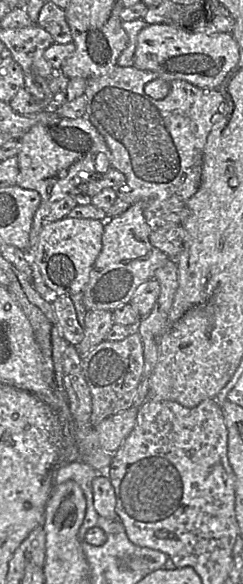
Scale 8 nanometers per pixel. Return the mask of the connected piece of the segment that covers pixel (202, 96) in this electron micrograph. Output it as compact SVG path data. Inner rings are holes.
M132 65L132 66L129 66L129 67L115 66L107 74L102 75L102 76L96 78L96 79L88 80L88 84L87 84L86 90L84 92L84 96L86 97L86 102L87 102L86 114L85 114L84 118L87 118L93 124L93 126L97 129L97 131L102 135L102 137L104 138L104 140L105 140L105 142L106 142L106 144L107 144L107 146L110 150L110 153L111 153L111 166L113 168L117 169L118 171L120 171L121 173L123 173L126 177L125 184L123 184L123 186L120 187L120 189L119 189L119 193L118 193L119 198L121 198L123 200L126 200L128 204L134 204L134 203L139 202L139 201L144 202L145 203L145 209L143 211L143 215L144 215L144 218L147 220L147 222L150 225L151 225L152 221L154 221L155 219L158 219L161 216L164 216L166 214L170 214L170 213L185 214L185 216L186 216L186 213L187 214L190 213L190 210L187 208L186 204L187 204L188 200L197 192L197 190L200 187L201 179L202 179L202 168L203 168L203 150L204 150L204 147L205 147L205 144L206 144L207 137L209 135L212 127L213 127L213 124L215 122L217 122L218 119L219 119L219 111L220 111L220 107L223 103L223 95L219 91L219 89L201 89L201 88L193 86L192 84L189 84L188 82L181 81L181 80L174 80L174 81L171 81L171 82L167 82L167 81L161 79L160 75L157 72L148 71L148 70L141 70L141 69L138 69L138 68L134 67L134 65ZM157 79L160 79L161 81L168 83L168 85L170 87L169 94L161 100L154 99L154 98L150 97L145 92L145 86L148 83L150 83L151 81L154 81L154 80L157 80Z

